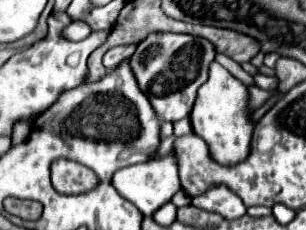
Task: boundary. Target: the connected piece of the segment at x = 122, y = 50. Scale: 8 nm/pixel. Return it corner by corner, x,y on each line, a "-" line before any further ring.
118,45
118,47
108,49
106,55
104,55
104,67
106,67
108,71
116,69
116,67
118,67
126,57
130,57
134,51
136,51
136,45

